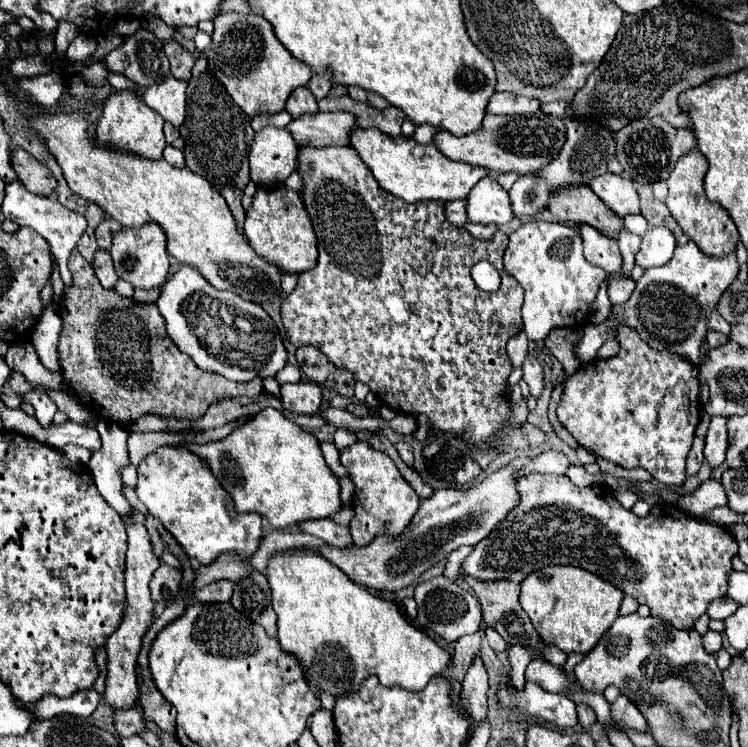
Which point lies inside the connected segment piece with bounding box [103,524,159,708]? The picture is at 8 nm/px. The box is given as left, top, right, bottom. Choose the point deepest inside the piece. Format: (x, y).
(121, 691)

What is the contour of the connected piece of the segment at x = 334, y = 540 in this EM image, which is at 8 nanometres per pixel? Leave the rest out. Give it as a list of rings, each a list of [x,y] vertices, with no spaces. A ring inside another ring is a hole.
[[[329,518],[327,520],[307,520],[307,524],[297,524],[297,526],[303,534],[311,534],[329,546],[345,548],[347,544],[351,544],[349,528],[339,526],[339,524],[331,522]]]

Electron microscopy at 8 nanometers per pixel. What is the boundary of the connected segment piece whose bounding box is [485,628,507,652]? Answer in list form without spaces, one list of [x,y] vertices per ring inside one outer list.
[[[485,628],[485,634],[487,634],[487,640],[495,652],[503,652],[507,648],[507,642],[493,628]]]

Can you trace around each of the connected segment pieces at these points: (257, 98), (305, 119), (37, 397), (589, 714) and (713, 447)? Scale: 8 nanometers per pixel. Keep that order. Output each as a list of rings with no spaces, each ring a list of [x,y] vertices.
[[[223,14],[213,22],[215,32],[209,48],[209,68],[247,116],[281,112],[289,94],[309,84],[311,68],[287,52],[265,18],[257,14]]]
[[[317,112],[291,120],[287,130],[299,146],[345,146],[355,116],[347,112]]]
[[[31,390],[31,392],[27,394],[27,402],[33,404],[37,422],[39,422],[42,427],[47,428],[49,424],[53,422],[53,416],[55,416],[55,402],[53,402],[49,396],[45,396],[45,394],[37,392],[37,390]]]
[[[586,704],[577,705],[578,723],[587,728],[597,722],[595,712]]]
[[[715,416],[711,418],[709,430],[707,430],[707,438],[705,438],[705,460],[709,462],[709,466],[715,470],[717,466],[723,464],[725,460],[725,450],[727,450],[727,418]]]

